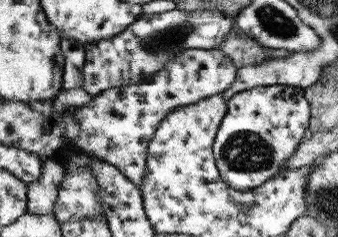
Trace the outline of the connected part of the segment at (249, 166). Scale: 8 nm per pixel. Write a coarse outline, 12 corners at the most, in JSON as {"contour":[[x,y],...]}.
{"contour":[[305,88],[234,94],[213,155],[250,191],[282,172],[308,134]]}

